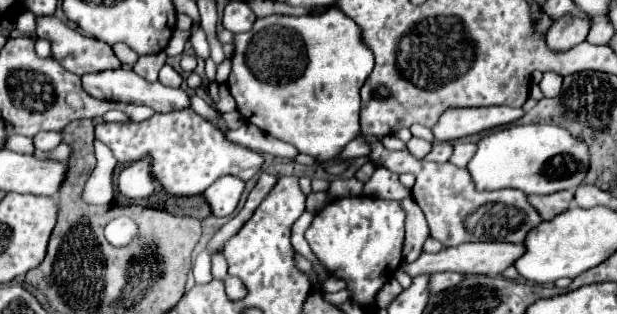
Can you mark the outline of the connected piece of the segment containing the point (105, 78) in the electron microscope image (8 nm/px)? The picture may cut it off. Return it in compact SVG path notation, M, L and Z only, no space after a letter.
M116 69L116 71L100 71L92 75L82 77L84 89L96 97L96 99L106 99L106 101L124 101L124 103L134 103L134 105L146 105L152 107L156 113L170 113L170 111L180 111L190 107L190 97L184 89L172 89L162 85L160 81L150 83L136 75L134 71L128 69Z

